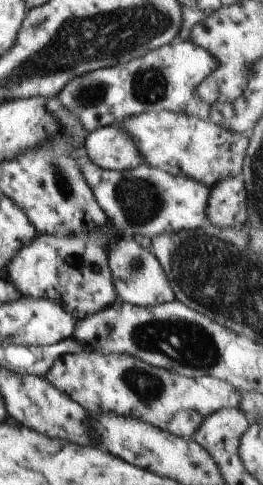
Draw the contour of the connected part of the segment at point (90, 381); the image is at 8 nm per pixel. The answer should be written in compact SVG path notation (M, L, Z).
M86 349L58 358L44 378L54 388L58 388L90 412L116 412L120 416L137 418L164 432L189 439L194 438L194 432L198 430L206 417L223 408L238 409L242 402L242 392L225 380L213 376L186 378L163 368L156 368L156 366L146 364L126 354L100 354Z

